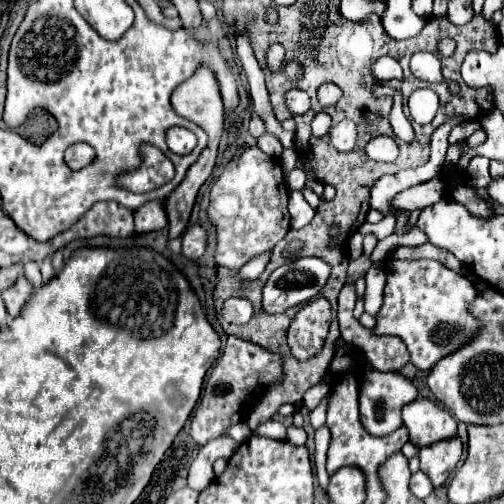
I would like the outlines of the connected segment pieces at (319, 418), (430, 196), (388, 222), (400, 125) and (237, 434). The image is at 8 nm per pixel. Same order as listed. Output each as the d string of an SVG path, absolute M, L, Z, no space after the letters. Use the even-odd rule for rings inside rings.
M327 394L319 404L317 404L317 408L311 412L311 424L313 424L313 428L319 428L321 424L325 424L325 416L327 416L327 404L329 404L329 396L331 394Z
M435 176L433 180L425 182L425 184L419 184L419 186L413 186L405 192L401 192L393 204L397 208L405 208L405 210L423 210L431 204L435 204L437 200L441 200L445 194L445 178L441 176Z
M385 216L385 218L383 218L381 222L377 222L377 224L369 224L369 222L365 222L365 224L361 226L359 232L361 232L361 236L375 234L377 240L383 240L383 238L391 236L393 230L395 230L395 218L393 218L393 216Z
M395 100L393 110L391 110L391 114L389 114L389 122L391 122L391 126L393 126L395 136L399 136L399 138L405 140L405 142L411 142L411 140L413 140L411 122L405 118L405 114L403 114L403 110L401 110L401 100Z
M239 422L239 424L235 424L235 426L229 428L229 436L233 440L237 440L237 442L245 442L251 436L251 430L245 426L245 422Z

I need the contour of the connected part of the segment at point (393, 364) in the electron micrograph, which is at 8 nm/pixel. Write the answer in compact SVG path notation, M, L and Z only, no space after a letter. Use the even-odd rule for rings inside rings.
M345 284L339 294L339 326L341 338L355 350L363 352L371 366L379 372L399 372L411 358L407 346L397 336L375 336L353 318L355 286Z

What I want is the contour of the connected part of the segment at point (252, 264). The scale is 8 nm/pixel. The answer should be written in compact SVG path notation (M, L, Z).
M261 254L261 256L255 256L255 258L251 258L235 276L239 278L239 280L255 280L255 278L259 278L259 274L265 270L265 266L267 266L267 262L269 262L269 256L271 254Z

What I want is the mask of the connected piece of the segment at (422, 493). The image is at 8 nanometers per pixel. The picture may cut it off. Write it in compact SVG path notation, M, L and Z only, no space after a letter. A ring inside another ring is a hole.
M421 470L415 472L415 474L411 476L411 484L409 484L409 488L411 488L411 492L413 492L417 498L421 498L421 500L425 500L425 498L433 492L433 484L431 484L431 480L427 480L427 474L423 474Z

